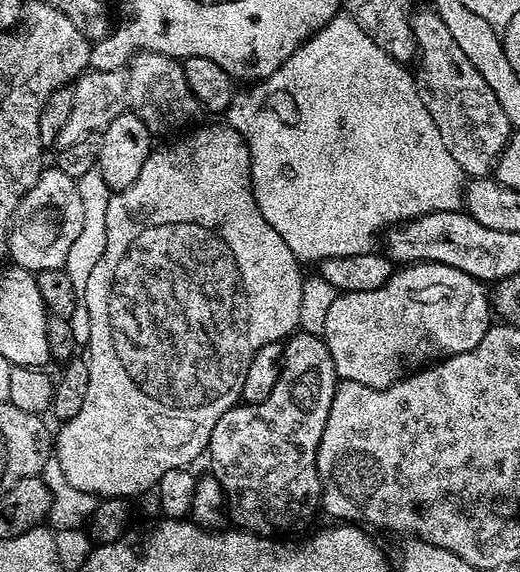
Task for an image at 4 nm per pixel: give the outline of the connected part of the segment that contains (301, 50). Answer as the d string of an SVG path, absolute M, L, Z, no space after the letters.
M336 16L326 22L317 33L295 49L293 56L289 56L289 60L285 60L281 68L277 68L277 72L248 86L251 87L243 91L240 89L228 104L225 122L243 137L247 150L251 153L251 191L261 216L265 216L273 232L277 232L277 236L281 236L281 240L289 244L289 252L293 252L300 263L318 264L325 258L366 254L374 247L371 245L374 244L375 233L379 229L378 234L392 224L421 217L423 214L460 209L465 175L457 162L449 156L448 149L437 134L432 117L425 110L424 104L421 104L412 71L404 63L394 62L350 16Z

